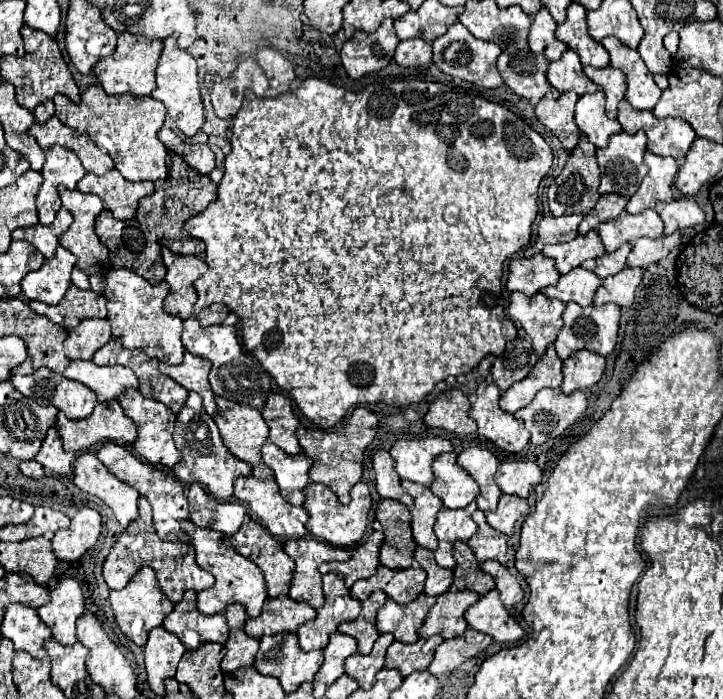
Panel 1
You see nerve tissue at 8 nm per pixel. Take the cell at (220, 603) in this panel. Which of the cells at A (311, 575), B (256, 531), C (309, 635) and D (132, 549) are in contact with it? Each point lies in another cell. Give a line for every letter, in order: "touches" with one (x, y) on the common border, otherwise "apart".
A: apart
B: touches (253, 562)
C: apart
D: touches (202, 568)

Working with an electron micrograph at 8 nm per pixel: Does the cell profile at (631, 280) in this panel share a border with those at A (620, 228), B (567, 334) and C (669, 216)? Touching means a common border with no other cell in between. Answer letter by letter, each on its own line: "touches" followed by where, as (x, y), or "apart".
A: apart
B: touches (607, 303)
C: apart

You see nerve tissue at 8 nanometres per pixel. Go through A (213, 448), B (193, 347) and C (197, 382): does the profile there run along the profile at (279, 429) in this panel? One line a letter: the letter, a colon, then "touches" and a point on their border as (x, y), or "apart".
A: apart
B: touches (266, 400)
C: apart

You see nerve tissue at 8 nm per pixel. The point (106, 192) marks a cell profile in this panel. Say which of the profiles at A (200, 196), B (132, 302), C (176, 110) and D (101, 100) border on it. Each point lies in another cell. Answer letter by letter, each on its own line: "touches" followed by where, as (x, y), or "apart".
A: touches (143, 197)
B: apart
C: apart
D: touches (132, 180)

